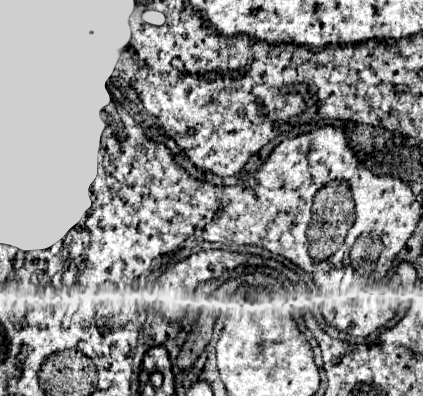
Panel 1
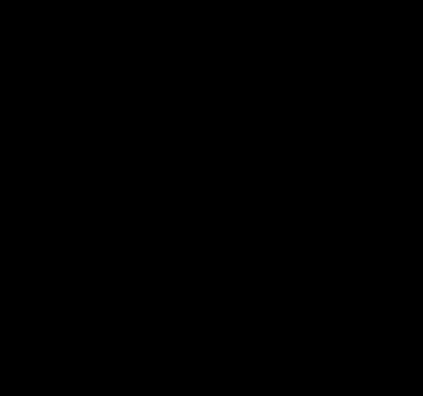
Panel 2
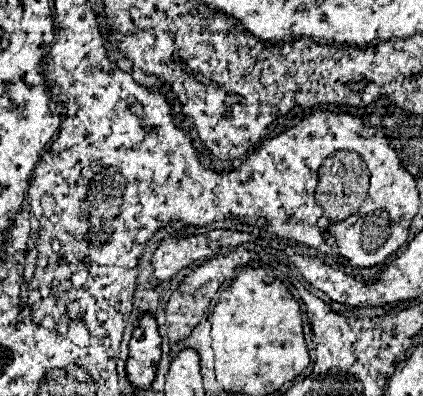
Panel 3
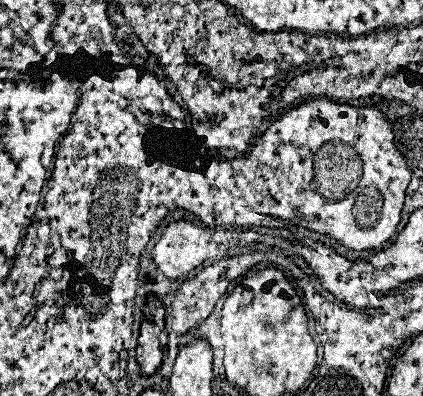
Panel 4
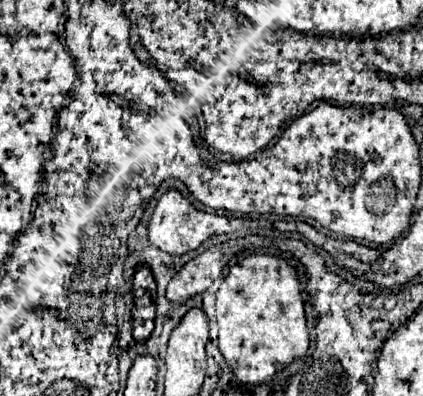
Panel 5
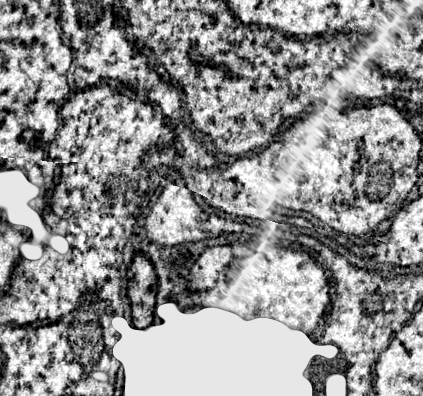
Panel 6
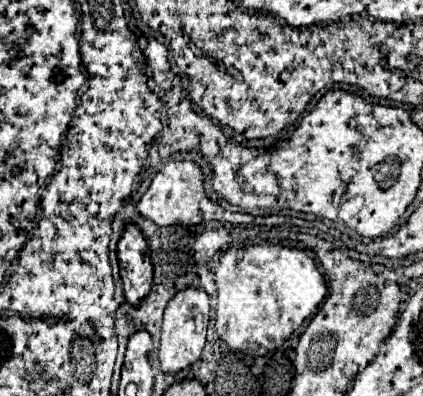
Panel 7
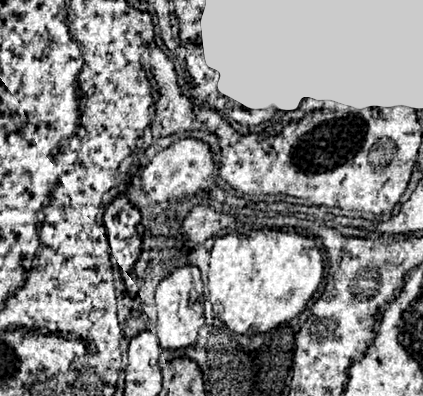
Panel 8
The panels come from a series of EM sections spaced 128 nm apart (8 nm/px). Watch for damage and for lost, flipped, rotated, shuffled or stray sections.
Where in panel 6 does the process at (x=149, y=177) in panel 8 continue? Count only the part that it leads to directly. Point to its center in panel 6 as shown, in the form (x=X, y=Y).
(x=176, y=218)

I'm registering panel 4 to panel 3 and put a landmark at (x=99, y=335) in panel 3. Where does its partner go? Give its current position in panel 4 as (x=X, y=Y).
(x=108, y=342)

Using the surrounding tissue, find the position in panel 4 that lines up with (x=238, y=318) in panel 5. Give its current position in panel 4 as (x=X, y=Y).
(x=244, y=329)

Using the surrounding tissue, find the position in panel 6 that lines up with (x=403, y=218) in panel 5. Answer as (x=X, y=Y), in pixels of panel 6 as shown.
(x=396, y=216)

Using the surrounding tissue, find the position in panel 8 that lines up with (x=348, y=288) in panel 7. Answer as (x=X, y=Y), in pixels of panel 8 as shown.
(x=343, y=278)

